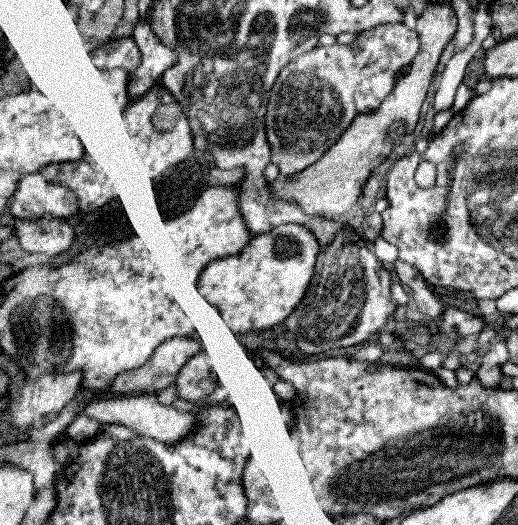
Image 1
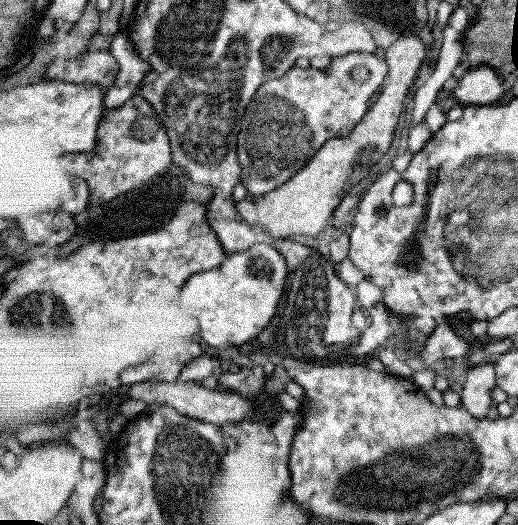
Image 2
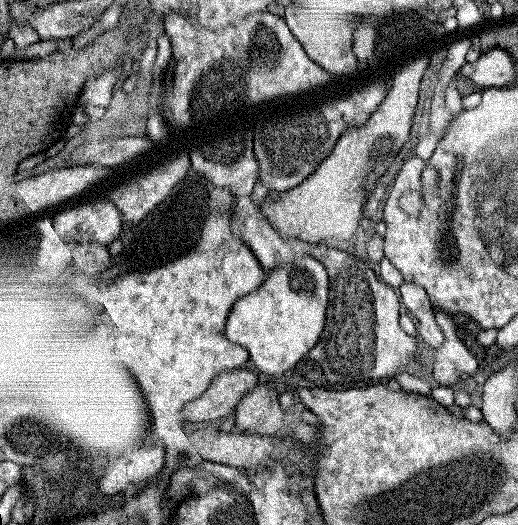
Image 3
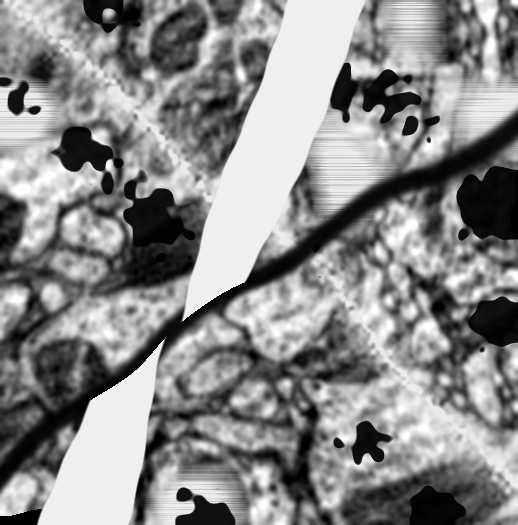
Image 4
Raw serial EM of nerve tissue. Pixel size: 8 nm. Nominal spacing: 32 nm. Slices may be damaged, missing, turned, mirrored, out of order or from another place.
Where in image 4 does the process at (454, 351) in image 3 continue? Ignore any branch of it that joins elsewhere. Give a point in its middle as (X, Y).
(428, 338)

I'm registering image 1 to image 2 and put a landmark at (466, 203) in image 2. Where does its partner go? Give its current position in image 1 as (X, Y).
(484, 182)

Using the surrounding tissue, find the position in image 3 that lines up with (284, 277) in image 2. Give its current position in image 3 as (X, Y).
(326, 287)

